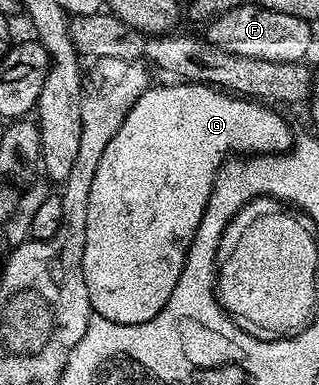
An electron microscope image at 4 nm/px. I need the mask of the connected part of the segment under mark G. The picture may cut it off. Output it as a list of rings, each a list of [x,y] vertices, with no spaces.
[[[180,80],[180,81],[177,81],[177,82],[176,82],[176,83],[175,83],[175,84],[176,84],[176,85],[177,85],[177,86],[156,86],[156,85],[153,85],[153,86],[152,86],[152,87],[151,87],[151,88],[149,88],[149,89],[148,89],[148,90],[147,90],[147,91],[146,91],[146,93],[144,93],[144,94],[143,94],[143,95],[142,95],[142,96],[141,96],[141,97],[140,97],[140,98],[139,98],[139,100],[138,100],[138,101],[137,101],[137,102],[136,102],[136,103],[134,103],[134,104],[133,104],[133,105],[132,105],[132,107],[131,107],[131,108],[130,108],[130,112],[129,112],[129,113],[128,113],[128,115],[127,115],[127,116],[126,116],[126,120],[122,120],[122,128],[118,128],[118,132],[114,132],[114,140],[110,140],[110,144],[106,144],[106,152],[102,152],[102,160],[98,160],[98,172],[94,172],[94,188],[90,188],[90,208],[89,208],[89,209],[88,209],[88,211],[87,211],[87,212],[86,212],[86,248],[85,248],[85,249],[84,249],[84,255],[83,255],[83,256],[82,256],[82,268],[83,268],[83,269],[84,269],[84,275],[85,275],[85,276],[86,276],[86,288],[87,288],[87,289],[88,289],[88,291],[89,291],[89,292],[90,292],[90,304],[91,304],[91,305],[92,305],[92,312],[93,312],[93,315],[95,315],[95,317],[98,317],[98,318],[105,318],[105,319],[106,319],[106,320],[110,320],[110,321],[111,321],[111,322],[113,322],[113,323],[114,323],[114,324],[146,324],[146,323],[147,323],[147,322],[149,322],[149,321],[150,321],[150,320],[154,320],[154,316],[158,316],[158,312],[162,312],[162,308],[166,308],[166,300],[170,300],[170,292],[174,292],[174,284],[178,284],[178,276],[179,276],[179,275],[180,275],[180,273],[181,273],[181,272],[182,272],[182,264],[183,264],[183,263],[184,263],[184,261],[185,261],[185,260],[186,260],[186,252],[187,252],[187,251],[188,251],[188,249],[189,249],[189,248],[190,248],[190,244],[191,244],[191,243],[192,243],[192,241],[193,241],[193,240],[194,240],[194,232],[198,232],[198,224],[202,224],[202,212],[206,212],[206,204],[207,204],[207,203],[208,203],[208,201],[209,201],[209,200],[210,200],[210,192],[211,192],[211,191],[212,191],[212,189],[213,189],[213,188],[214,188],[214,180],[215,180],[215,179],[216,179],[216,174],[217,174],[217,173],[218,173],[218,172],[219,172],[219,170],[220,170],[220,167],[221,167],[221,166],[223,166],[223,165],[224,165],[224,163],[225,163],[225,162],[227,162],[227,161],[229,161],[229,158],[230,158],[230,155],[231,155],[231,154],[228,154],[228,153],[230,153],[230,152],[231,152],[231,150],[248,150],[248,151],[244,151],[244,152],[251,152],[251,153],[252,153],[252,154],[253,154],[253,155],[256,155],[256,156],[263,156],[263,155],[266,155],[266,154],[270,154],[270,153],[274,153],[274,154],[282,154],[282,153],[285,153],[285,152],[287,152],[287,151],[289,151],[289,150],[291,150],[291,149],[292,149],[292,147],[293,147],[293,145],[294,145],[294,137],[293,137],[293,138],[292,138],[292,130],[291,130],[291,128],[290,128],[290,127],[288,127],[288,122],[287,122],[287,120],[286,120],[286,119],[284,119],[284,118],[283,118],[283,116],[282,116],[282,115],[280,115],[280,114],[279,114],[279,112],[278,112],[278,111],[276,111],[276,110],[279,110],[279,109],[276,109],[276,108],[273,108],[273,107],[272,107],[272,106],[271,106],[271,105],[268,105],[268,104],[265,104],[265,103],[263,103],[263,102],[261,102],[261,101],[259,101],[259,100],[253,100],[253,99],[250,99],[250,98],[246,98],[246,97],[243,97],[243,96],[233,96],[233,95],[232,95],[232,94],[231,94],[231,93],[228,93],[228,92],[224,92],[224,93],[221,93],[221,91],[220,91],[220,90],[219,90],[219,89],[217,89],[217,87],[215,87],[215,86],[205,86],[205,85],[203,85],[203,84],[201,84],[201,83],[199,83],[199,82],[185,82],[185,81],[183,81],[183,80]]]

